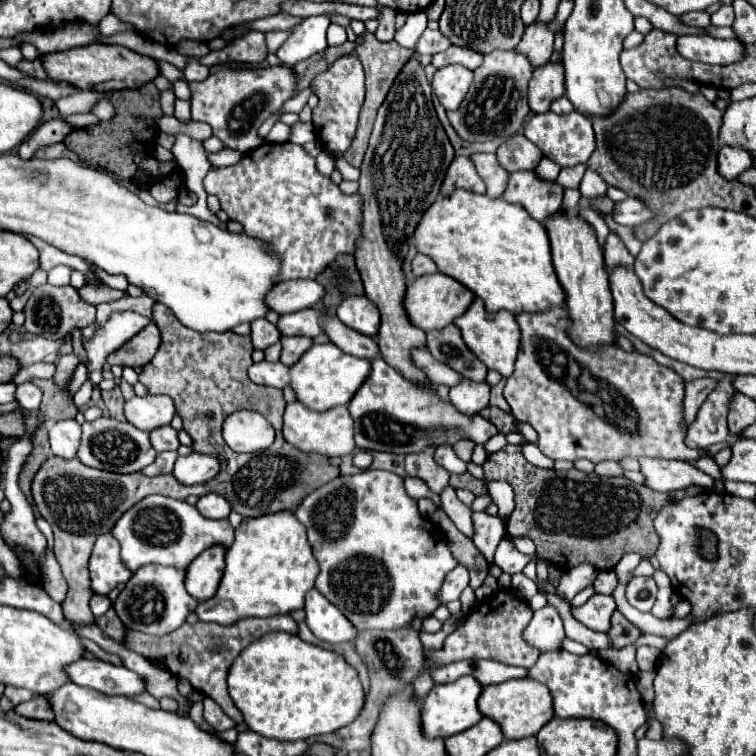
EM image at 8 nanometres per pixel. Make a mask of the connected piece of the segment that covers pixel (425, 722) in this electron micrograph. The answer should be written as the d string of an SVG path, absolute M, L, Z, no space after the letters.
M464 675L452 683L434 685L424 699L422 709L422 731L426 737L450 737L454 733L474 727L484 715L478 709L478 697L482 693L480 683L472 675Z

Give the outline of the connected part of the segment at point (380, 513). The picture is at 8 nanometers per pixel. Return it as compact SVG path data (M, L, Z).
M366 469L348 477L340 475L310 493L298 505L294 517L306 527L308 543L320 563L316 589L334 603L358 631L398 629L408 625L414 617L432 615L438 607L436 593L442 579L458 565L446 547L444 533L420 515L416 501L404 491L404 481L390 471Z

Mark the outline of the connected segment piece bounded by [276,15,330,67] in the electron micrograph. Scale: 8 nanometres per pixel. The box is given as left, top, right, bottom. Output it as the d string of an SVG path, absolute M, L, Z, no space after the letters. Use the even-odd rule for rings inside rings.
M318 15L318 17L308 17L300 25L292 29L292 35L286 39L286 43L276 51L278 59L290 67L298 61L308 59L314 53L320 53L328 47L326 43L326 29L330 25L330 17Z

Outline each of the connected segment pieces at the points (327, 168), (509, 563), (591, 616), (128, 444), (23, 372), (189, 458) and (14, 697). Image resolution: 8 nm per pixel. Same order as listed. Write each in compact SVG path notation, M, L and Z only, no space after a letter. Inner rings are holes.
M322 151L322 153L316 157L316 167L318 167L318 171L320 171L320 173L330 175L330 173L334 171L334 157L332 157L330 153Z
M502 539L502 543L498 545L498 551L496 551L496 559L494 563L504 571L504 573L520 573L530 561L538 563L542 557L538 557L536 553L534 555L524 555L520 553L508 539Z
M594 595L584 605L572 609L572 615L588 629L606 633L610 629L610 617L614 609L616 609L616 603L610 595Z
M100 417L92 423L82 425L82 443L78 449L78 459L94 469L112 471L112 473L136 473L142 471L156 459L156 451L150 447L146 431L130 427L130 423L114 421L110 417Z
M54 363L28 365L28 367L20 369L20 373L16 375L16 385L22 385L24 383L24 377L26 377L26 381L30 381L30 379L50 379L54 375L54 369L56 369Z
M190 453L186 457L178 457L172 475L182 485L198 485L214 479L214 473L218 473L220 463L216 459L210 459L210 455L198 455Z
M8 685L8 687L4 689L4 695L6 695L14 705L18 705L18 703L28 701L28 699L34 697L32 691L26 691L26 689L20 689L20 687L12 687L12 685Z

